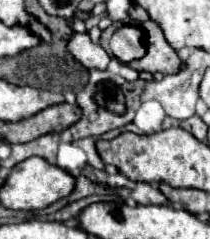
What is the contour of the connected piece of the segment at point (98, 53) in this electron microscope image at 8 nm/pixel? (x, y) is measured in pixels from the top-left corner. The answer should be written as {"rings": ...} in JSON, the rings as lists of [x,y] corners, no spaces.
{"rings":[[[73,34],[69,40],[67,40],[67,50],[69,54],[81,62],[85,68],[99,68],[99,70],[105,70],[107,64],[109,64],[109,54],[99,46],[99,44],[93,44],[89,34]]]}

